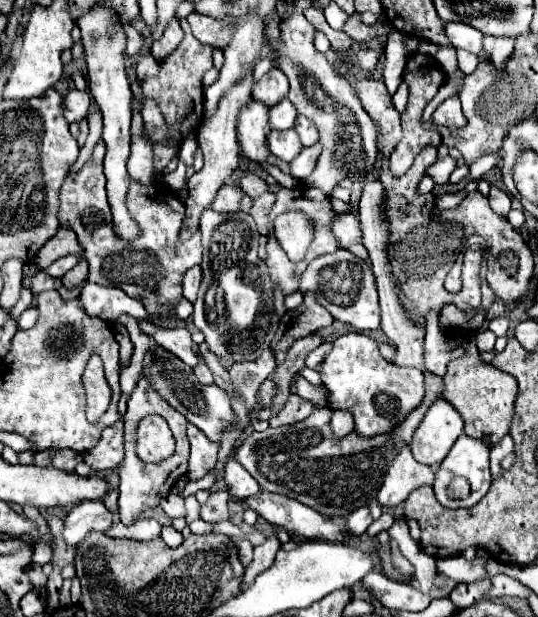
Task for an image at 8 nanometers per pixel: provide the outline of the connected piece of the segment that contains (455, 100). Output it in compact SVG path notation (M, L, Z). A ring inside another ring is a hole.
M452 96L444 100L432 114L432 122L438 126L450 126L450 128L462 128L466 124L466 118L460 108L460 98Z

